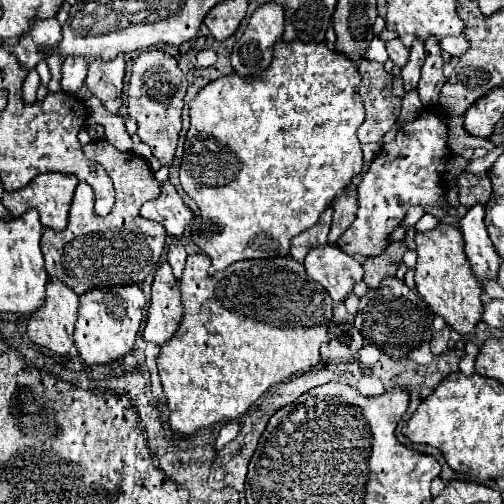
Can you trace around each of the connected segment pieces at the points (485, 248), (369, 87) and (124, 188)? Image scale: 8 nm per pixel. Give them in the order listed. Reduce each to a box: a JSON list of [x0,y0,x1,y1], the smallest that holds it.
[[459,205,503,287],[357,59,405,145],[41,139,167,295]]

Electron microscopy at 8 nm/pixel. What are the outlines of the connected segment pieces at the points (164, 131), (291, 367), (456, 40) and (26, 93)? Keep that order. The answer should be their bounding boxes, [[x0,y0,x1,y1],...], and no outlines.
[[129,49,187,165],[157,255,333,435],[441,35,469,57],[23,69,40,103]]

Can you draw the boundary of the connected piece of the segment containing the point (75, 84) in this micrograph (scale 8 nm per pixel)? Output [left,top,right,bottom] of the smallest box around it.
[61,57,89,93]

